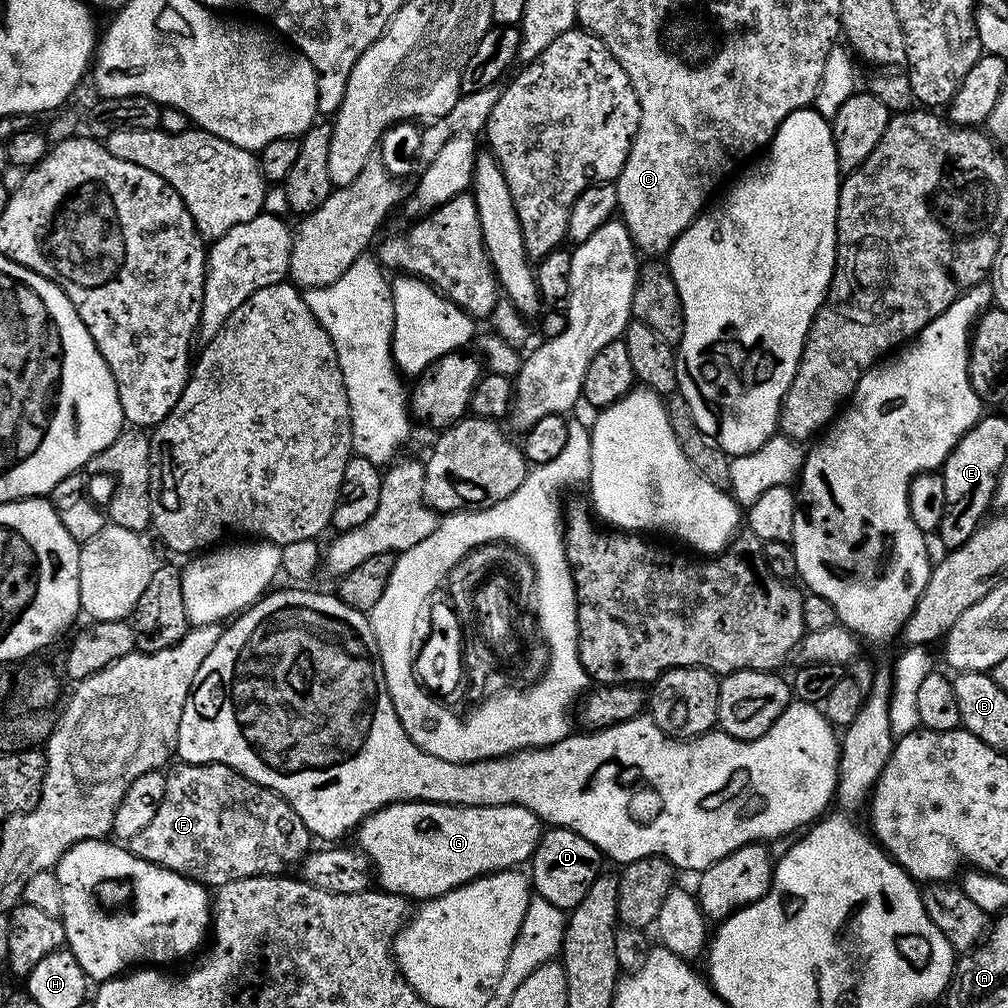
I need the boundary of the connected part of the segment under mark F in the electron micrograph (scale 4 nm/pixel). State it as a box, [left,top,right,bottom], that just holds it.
[126,764,314,886]

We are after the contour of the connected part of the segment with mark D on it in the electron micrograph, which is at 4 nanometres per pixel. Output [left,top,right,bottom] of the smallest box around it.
[530,827,602,910]

